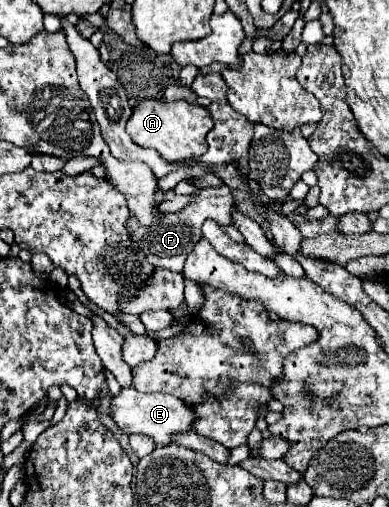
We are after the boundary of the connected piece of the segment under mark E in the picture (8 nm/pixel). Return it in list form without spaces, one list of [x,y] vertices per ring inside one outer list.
[[[122,388],[120,394],[110,398],[110,418],[126,434],[146,434],[158,446],[170,444],[172,436],[178,432],[192,430],[192,410],[180,398],[172,394],[142,394],[134,388]]]

